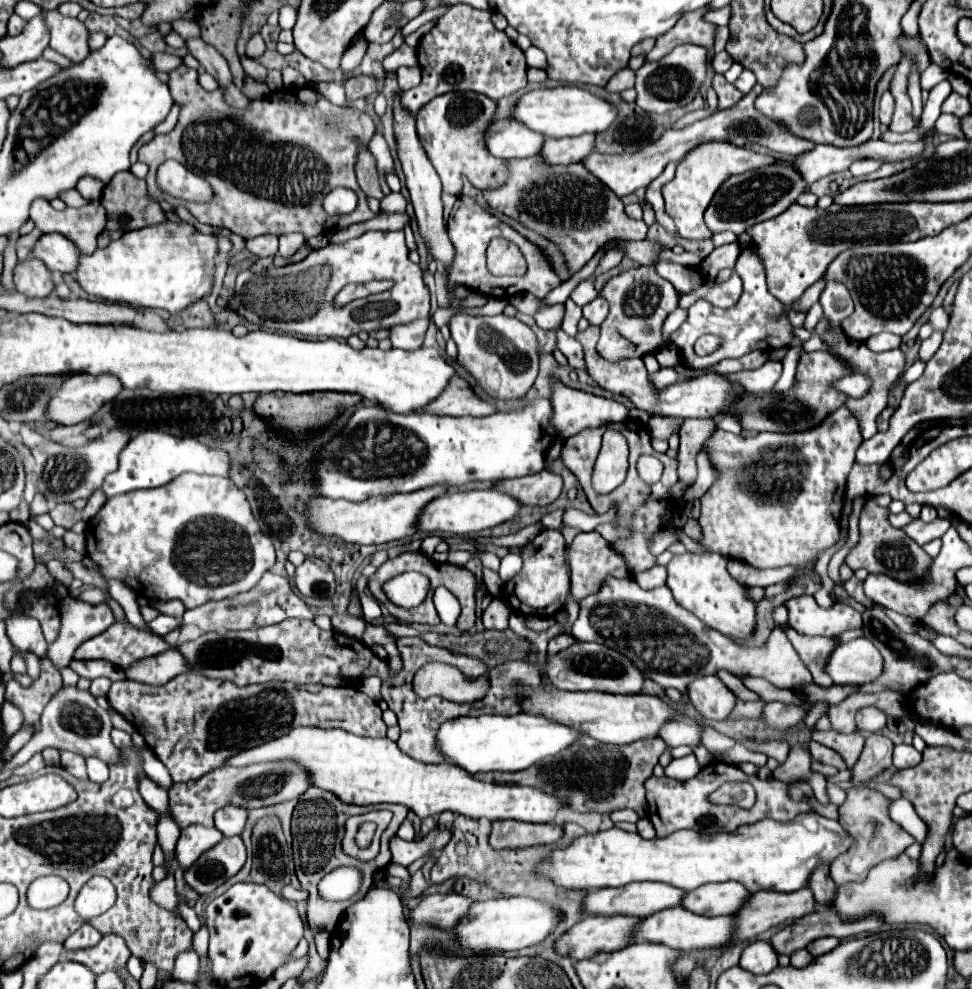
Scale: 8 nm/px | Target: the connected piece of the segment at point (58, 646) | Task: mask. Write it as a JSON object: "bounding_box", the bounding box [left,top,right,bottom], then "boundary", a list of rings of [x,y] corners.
{"bounding_box":[49,596,115,668],"boundary":[[[67,596],[59,606],[61,612],[61,630],[55,638],[55,644],[49,644],[49,658],[57,668],[63,668],[71,662],[75,648],[85,640],[107,630],[115,618],[107,604],[87,604]]]}

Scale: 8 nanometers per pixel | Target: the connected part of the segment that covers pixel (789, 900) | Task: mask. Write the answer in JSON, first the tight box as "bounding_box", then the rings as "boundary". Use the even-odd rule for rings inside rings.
{"bounding_box":[733,888,815,942],"boundary":[[[809,888],[781,894],[781,892],[755,892],[743,908],[733,914],[739,916],[739,942],[751,940],[757,934],[779,926],[785,918],[797,920],[815,912],[815,898]]]}

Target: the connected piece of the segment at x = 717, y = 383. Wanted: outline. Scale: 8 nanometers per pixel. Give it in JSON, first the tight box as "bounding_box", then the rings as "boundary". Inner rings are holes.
{"bounding_box":[575,326,745,420],"boundary":[[[589,326],[585,331],[579,332],[575,337],[583,346],[586,371],[605,390],[613,394],[627,396],[637,408],[647,410],[649,414],[659,416],[677,416],[677,418],[711,418],[717,420],[723,416],[723,408],[731,408],[731,400],[739,400],[739,396],[745,394],[745,388],[739,382],[731,382],[723,378],[721,374],[705,374],[693,380],[677,382],[661,392],[653,390],[647,380],[647,370],[643,366],[641,358],[627,358],[621,362],[607,362],[597,352],[597,340],[599,340],[599,326]]]}

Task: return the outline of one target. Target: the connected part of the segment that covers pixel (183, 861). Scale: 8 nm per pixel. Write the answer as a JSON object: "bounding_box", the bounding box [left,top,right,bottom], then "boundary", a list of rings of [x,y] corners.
{"bounding_box":[175,824,223,872],"boundary":[[[195,824],[195,826],[181,830],[177,850],[175,850],[179,868],[183,872],[187,868],[191,868],[191,864],[195,864],[195,860],[199,860],[199,856],[203,852],[207,852],[207,848],[213,848],[215,844],[219,844],[219,840],[223,840],[223,834],[217,828],[207,828],[207,826]]]}

